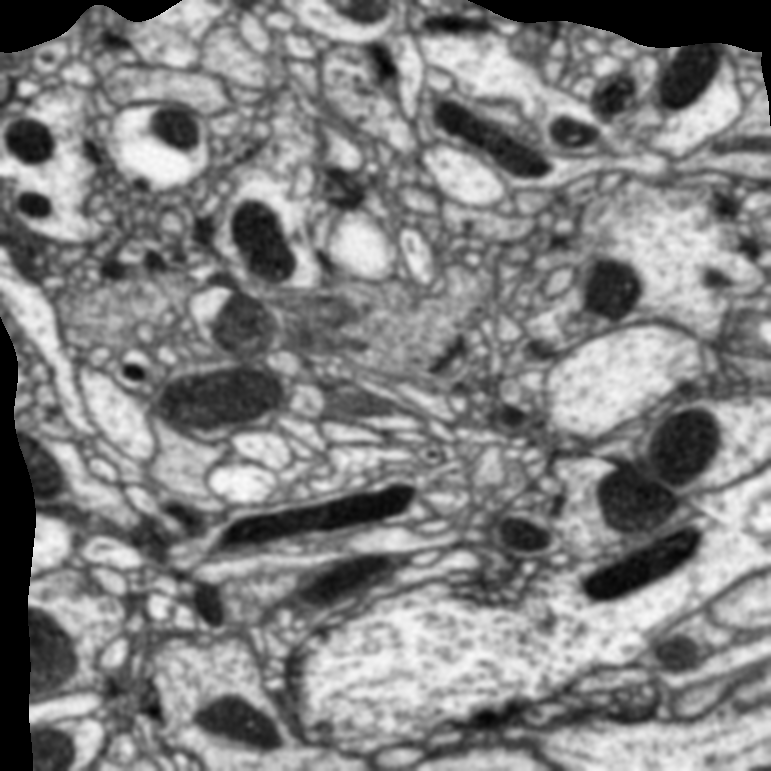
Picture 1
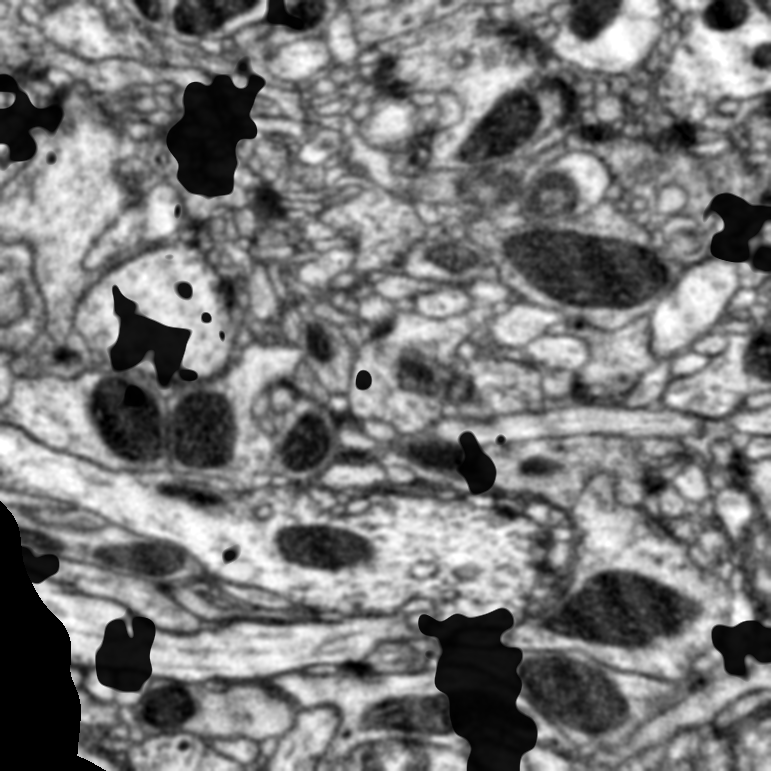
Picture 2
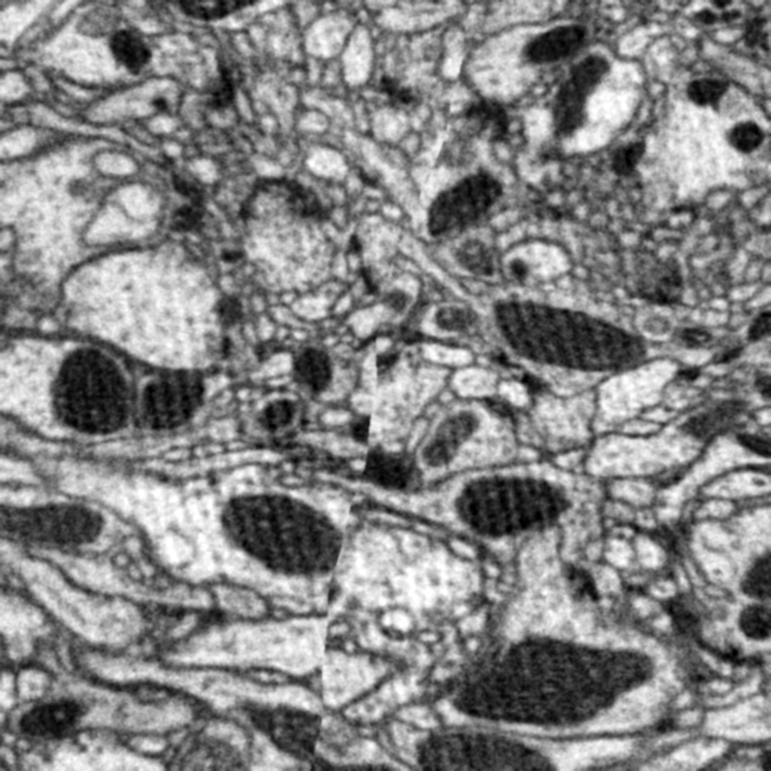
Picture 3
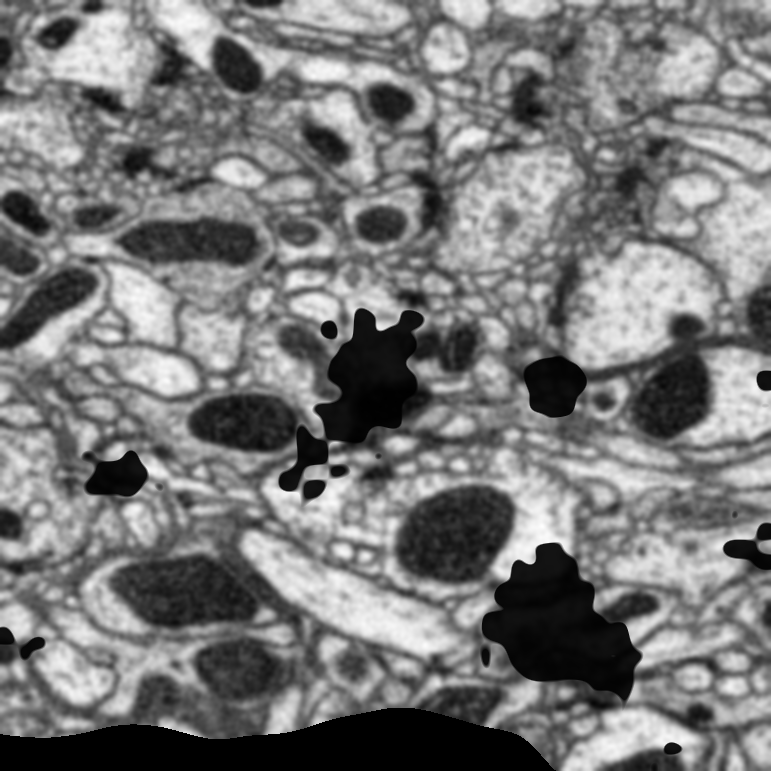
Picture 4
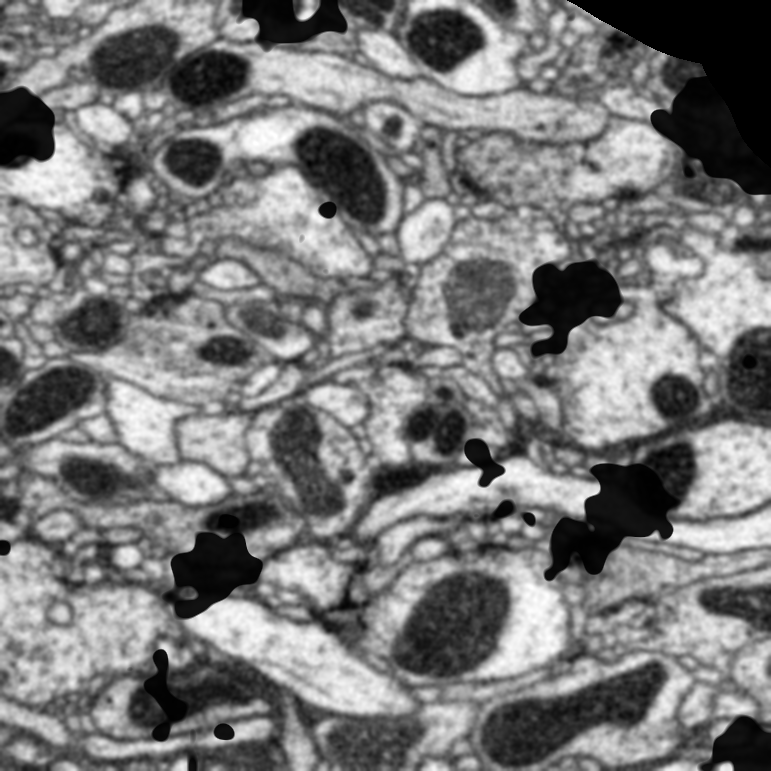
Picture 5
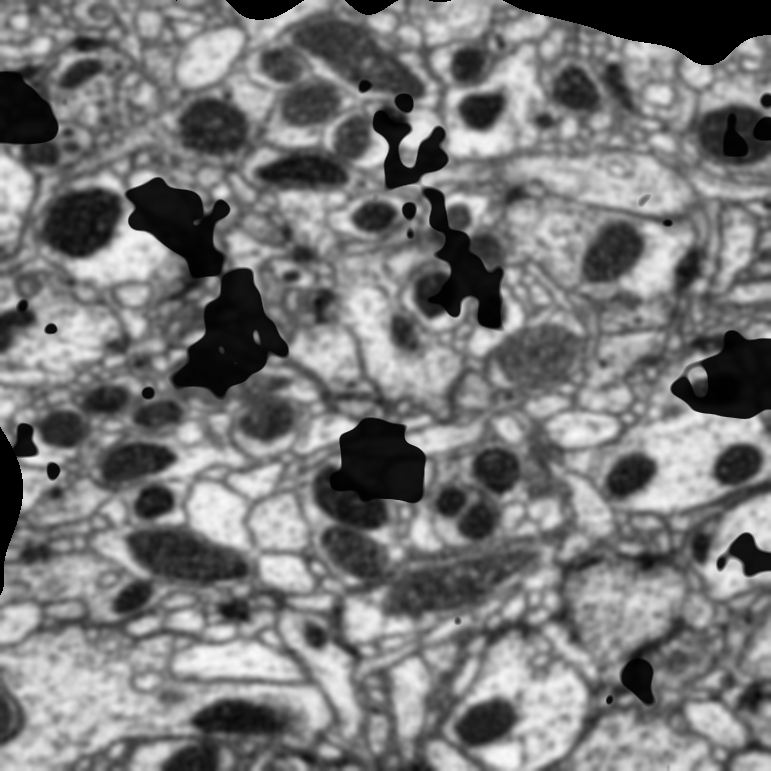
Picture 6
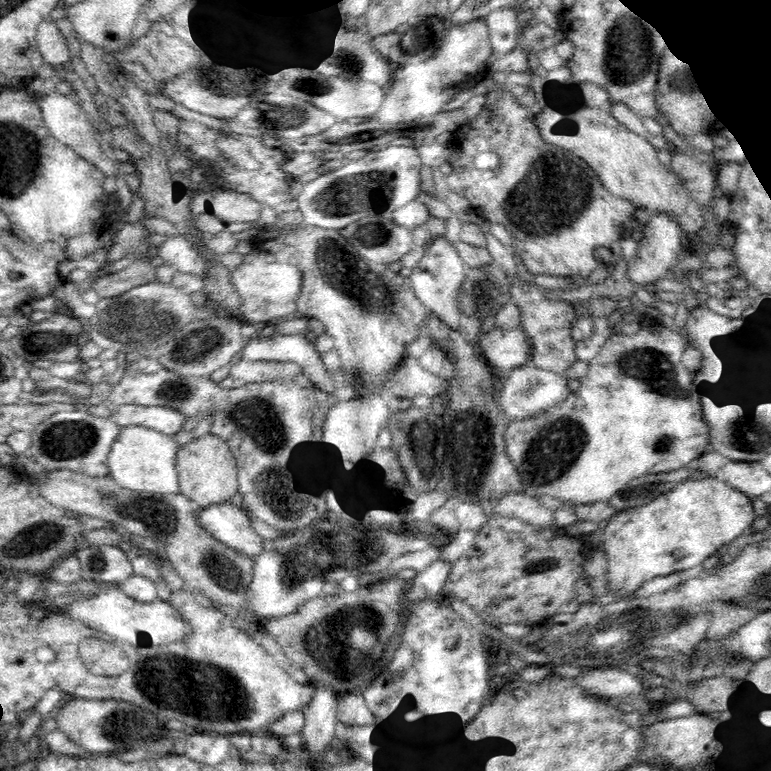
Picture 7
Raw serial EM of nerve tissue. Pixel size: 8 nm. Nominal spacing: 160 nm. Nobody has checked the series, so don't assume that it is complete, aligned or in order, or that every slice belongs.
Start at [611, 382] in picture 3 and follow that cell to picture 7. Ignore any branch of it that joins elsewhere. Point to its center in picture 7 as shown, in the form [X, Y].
[141, 459]

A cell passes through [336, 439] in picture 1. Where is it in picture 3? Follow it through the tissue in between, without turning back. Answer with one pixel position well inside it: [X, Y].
[362, 322]

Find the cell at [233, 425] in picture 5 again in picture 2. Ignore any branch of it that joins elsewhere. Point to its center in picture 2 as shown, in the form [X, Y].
[620, 357]

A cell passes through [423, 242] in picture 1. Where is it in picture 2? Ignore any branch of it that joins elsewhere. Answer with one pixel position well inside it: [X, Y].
[325, 143]

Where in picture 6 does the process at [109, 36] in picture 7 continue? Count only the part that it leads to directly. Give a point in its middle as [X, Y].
[204, 61]

